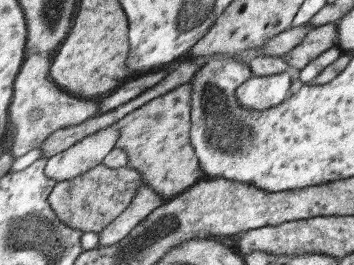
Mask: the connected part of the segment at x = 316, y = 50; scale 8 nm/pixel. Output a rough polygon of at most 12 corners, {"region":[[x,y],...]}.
{"region":[[337,22],[311,28],[283,58],[300,72],[336,46]]}

